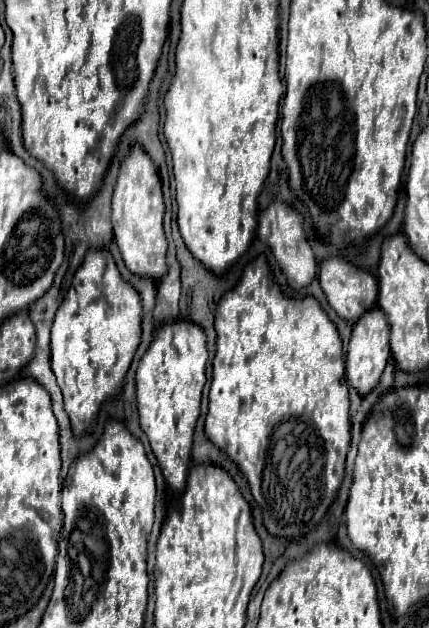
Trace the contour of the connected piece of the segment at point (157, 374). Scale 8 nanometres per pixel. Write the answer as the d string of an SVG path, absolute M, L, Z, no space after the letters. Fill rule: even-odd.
M189 321L161 325L137 369L137 407L141 427L149 437L151 449L163 469L167 485L183 493L191 467L193 431L201 411L201 393L205 387L207 335Z

